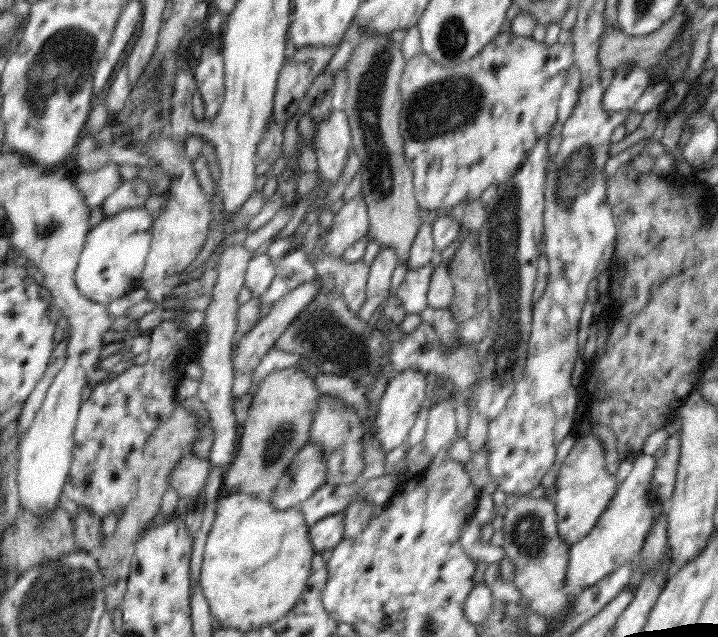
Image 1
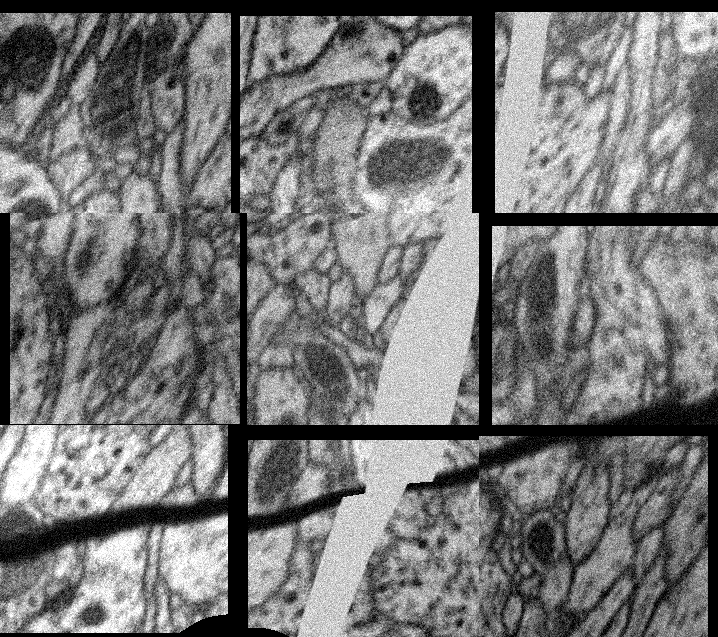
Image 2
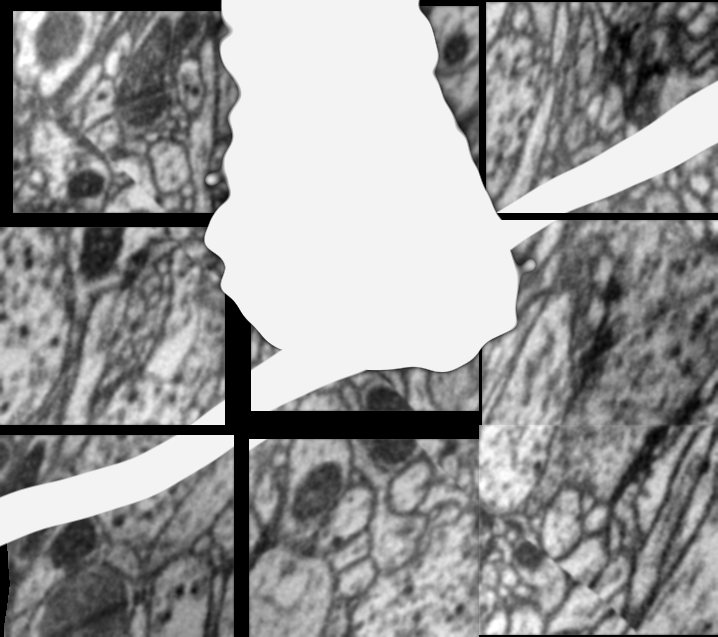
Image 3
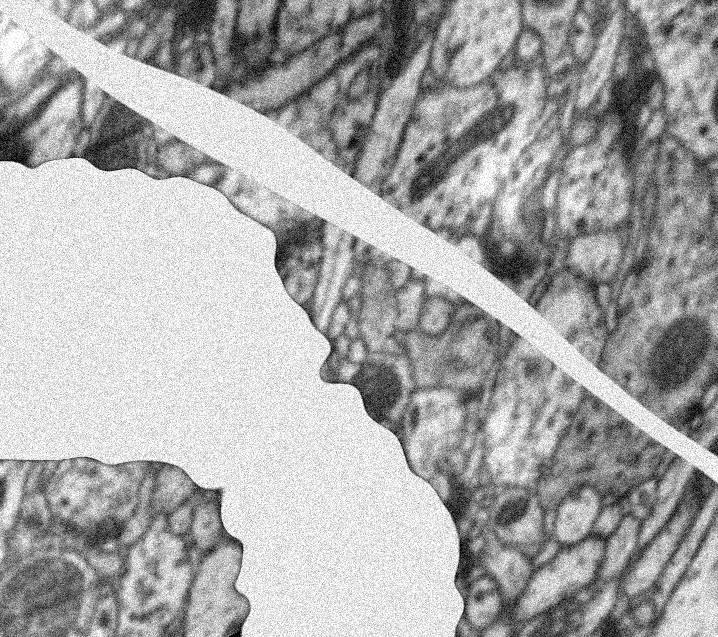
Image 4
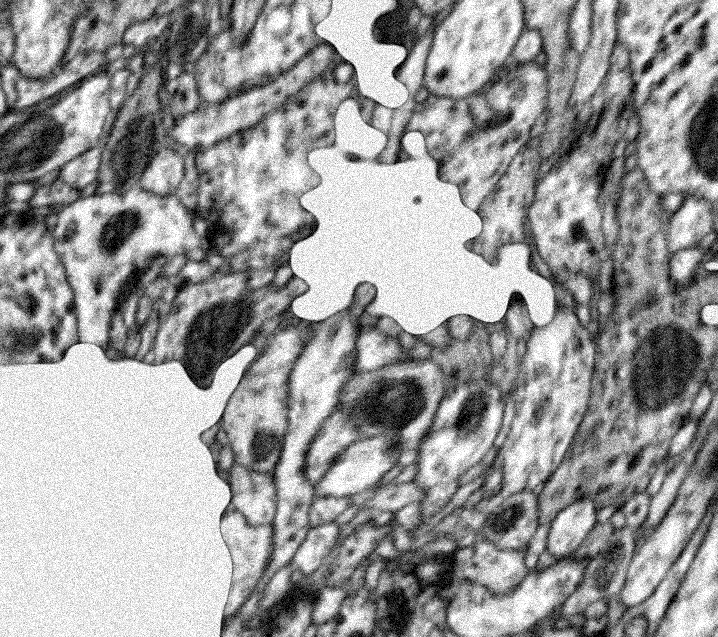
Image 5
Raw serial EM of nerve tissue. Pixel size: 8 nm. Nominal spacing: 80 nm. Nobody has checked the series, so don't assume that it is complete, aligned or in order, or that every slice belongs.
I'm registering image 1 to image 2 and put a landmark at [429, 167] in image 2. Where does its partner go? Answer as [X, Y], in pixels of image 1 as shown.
[458, 114]

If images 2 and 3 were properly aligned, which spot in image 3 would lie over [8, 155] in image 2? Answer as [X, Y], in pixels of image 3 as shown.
[68, 137]

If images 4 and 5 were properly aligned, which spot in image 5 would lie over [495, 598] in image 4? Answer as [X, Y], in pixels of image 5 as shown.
[481, 610]

